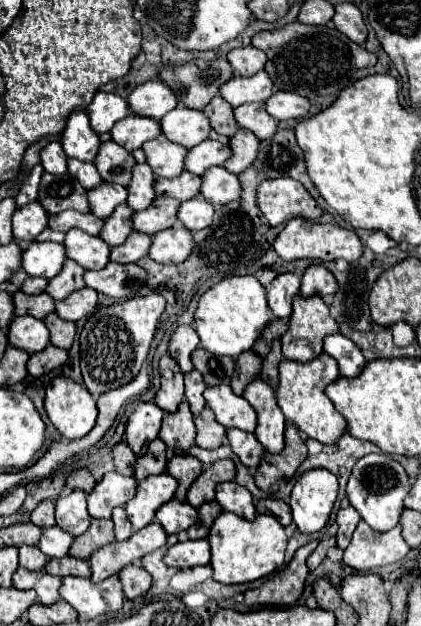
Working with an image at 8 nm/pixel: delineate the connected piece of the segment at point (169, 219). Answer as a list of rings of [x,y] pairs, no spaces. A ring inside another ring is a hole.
[[[155,197],[149,209],[133,213],[133,229],[147,235],[169,229],[177,223],[177,207],[179,207],[179,201],[175,199]]]

